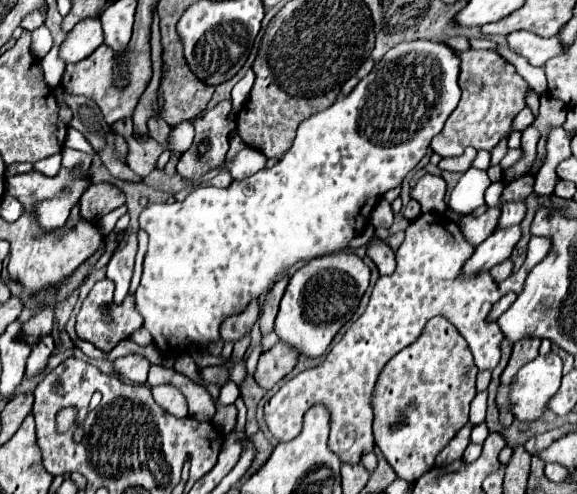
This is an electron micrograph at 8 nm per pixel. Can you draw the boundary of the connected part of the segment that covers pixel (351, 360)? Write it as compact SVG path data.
M422 213L408 223L406 239L396 251L396 269L392 275L384 275L376 281L364 315L358 317L342 341L332 347L324 363L286 381L266 403L264 419L270 433L278 441L294 439L300 431L300 419L304 413L312 405L322 403L330 411L330 451L336 453L342 463L358 465L362 455L374 451L372 395L384 365L398 351L418 339L428 319L442 315L464 335L478 369L494 369L500 361L500 343L504 335L496 323L486 323L486 315L504 293L520 293L524 289L524 279L532 267L548 255L548 251L550 239L532 237L524 264L504 283L496 283L490 273L462 277L462 263L474 253L474 247L462 237L458 223L450 217L440 213Z

